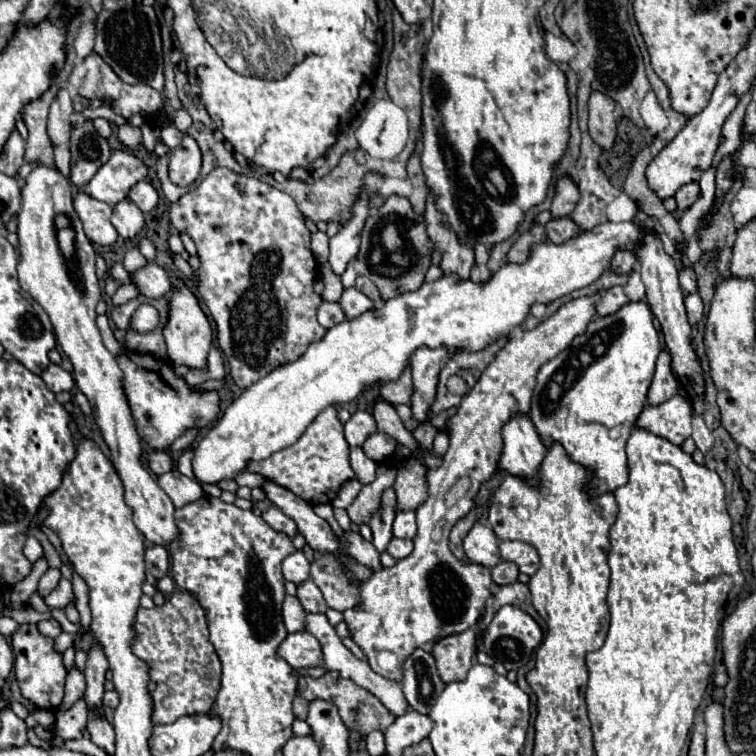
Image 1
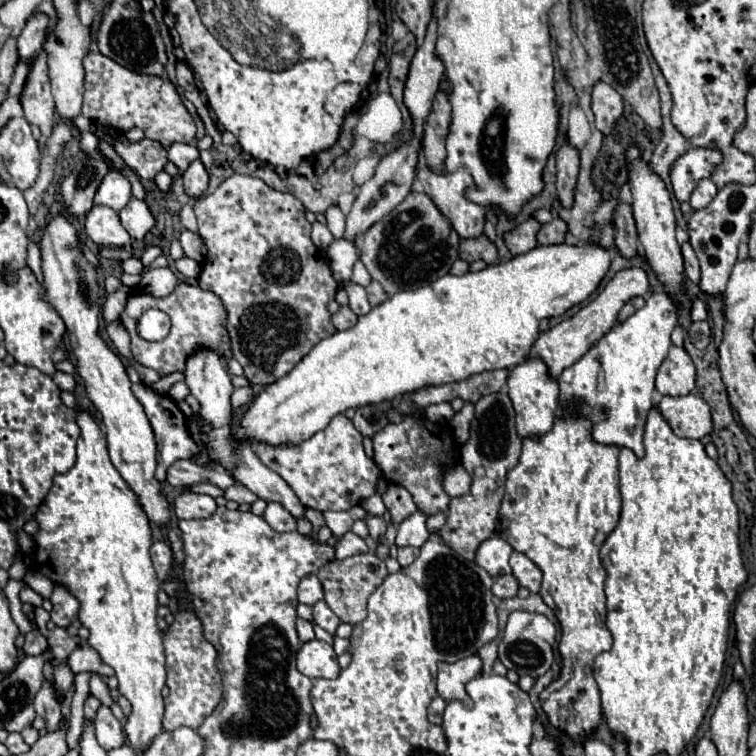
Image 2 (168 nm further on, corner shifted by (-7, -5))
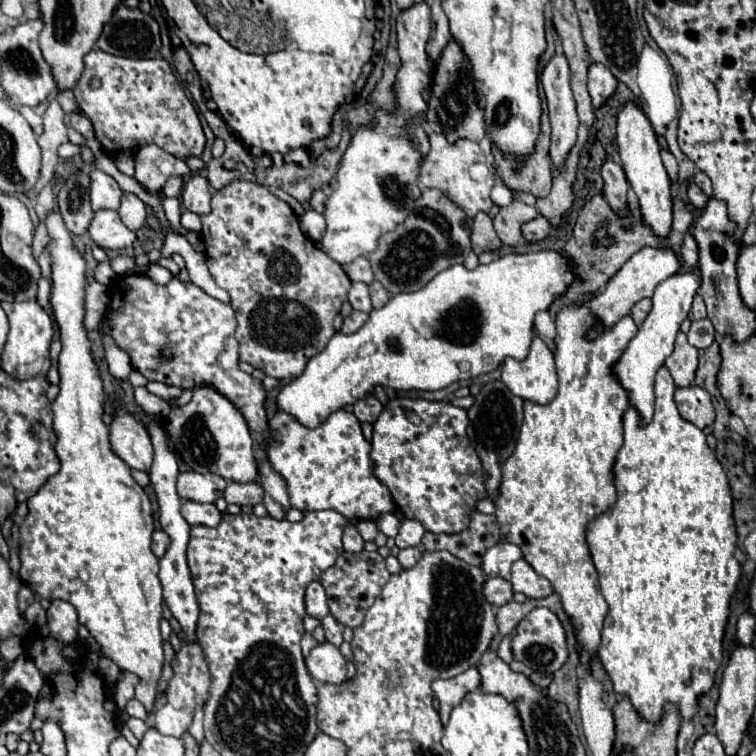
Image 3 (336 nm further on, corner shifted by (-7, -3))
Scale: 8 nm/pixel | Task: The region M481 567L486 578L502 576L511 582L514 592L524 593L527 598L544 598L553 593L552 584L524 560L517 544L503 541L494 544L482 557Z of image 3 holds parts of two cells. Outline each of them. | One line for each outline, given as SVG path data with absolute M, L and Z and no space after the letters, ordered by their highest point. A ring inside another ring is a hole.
M499 541L486 550L481 567L486 578L502 576L510 581L512 563L520 558L523 558L523 555L517 544Z
M524 557L512 563L509 582L514 592L524 593L527 598L544 598L553 593L549 580L539 576Z

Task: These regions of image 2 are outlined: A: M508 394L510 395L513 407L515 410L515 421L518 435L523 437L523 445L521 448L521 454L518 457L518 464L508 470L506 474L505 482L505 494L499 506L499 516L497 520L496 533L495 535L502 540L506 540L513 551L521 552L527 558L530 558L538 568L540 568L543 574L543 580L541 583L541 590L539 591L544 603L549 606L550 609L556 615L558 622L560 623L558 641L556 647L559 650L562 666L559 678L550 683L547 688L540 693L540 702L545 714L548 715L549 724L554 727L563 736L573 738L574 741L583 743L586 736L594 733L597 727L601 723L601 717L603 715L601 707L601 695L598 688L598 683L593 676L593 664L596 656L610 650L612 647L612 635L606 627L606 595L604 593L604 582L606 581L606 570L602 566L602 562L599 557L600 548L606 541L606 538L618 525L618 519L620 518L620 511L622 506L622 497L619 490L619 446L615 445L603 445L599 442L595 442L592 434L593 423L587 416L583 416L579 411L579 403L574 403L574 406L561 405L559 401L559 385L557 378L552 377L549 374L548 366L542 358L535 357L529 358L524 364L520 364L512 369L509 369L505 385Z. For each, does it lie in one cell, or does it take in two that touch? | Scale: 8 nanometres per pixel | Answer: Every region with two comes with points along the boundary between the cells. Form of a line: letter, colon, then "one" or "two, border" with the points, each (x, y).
A: two, border (562, 406), (555, 415), (551, 428), (548, 431), (535, 436), (525, 435), (523, 437)

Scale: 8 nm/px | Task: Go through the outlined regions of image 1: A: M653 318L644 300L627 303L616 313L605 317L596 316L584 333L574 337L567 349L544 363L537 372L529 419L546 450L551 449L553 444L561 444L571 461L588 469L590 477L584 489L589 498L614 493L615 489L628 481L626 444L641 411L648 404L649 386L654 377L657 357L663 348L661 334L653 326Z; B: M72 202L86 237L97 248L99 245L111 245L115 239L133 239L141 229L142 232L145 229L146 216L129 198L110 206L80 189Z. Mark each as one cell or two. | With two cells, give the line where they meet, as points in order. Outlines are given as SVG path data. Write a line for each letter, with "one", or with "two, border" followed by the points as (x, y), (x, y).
A: one
B: two, border (112, 206), (110, 222), (119, 238)

